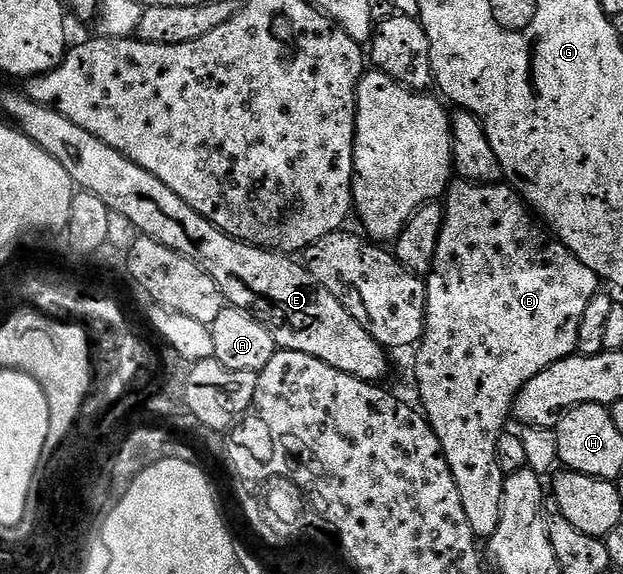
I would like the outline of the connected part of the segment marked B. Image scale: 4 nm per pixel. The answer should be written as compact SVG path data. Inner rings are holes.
M465 181L451 182L445 196L444 196L444 210L442 212L442 228L440 229L440 245L436 245L436 257L432 261L432 269L430 274L425 276L426 285L426 331L422 334L421 343L417 344L416 352L418 356L414 359L414 379L418 382L418 395L422 398L420 404L421 410L429 421L430 427L436 433L436 437L442 446L442 455L448 461L452 477L456 481L456 489L460 489L460 501L464 501L464 513L468 513L468 525L472 525L472 533L479 540L489 540L492 533L496 533L496 525L500 525L500 497L502 496L502 481L503 473L500 465L496 465L496 441L498 436L502 434L504 428L507 426L506 418L509 420L514 408L514 401L518 396L518 391L532 381L532 377L536 377L536 373L540 373L544 369L548 369L548 365L552 365L561 359L567 359L569 355L575 354L578 350L578 334L580 333L580 317L584 317L584 309L588 306L588 301L592 301L592 297L599 294L600 280L598 274L592 269L588 269L588 265L584 265L584 261L580 261L573 253L562 244L559 239L554 238L553 234L535 216L532 214L527 202L514 190L513 187L507 185L505 182L501 183L467 183Z

